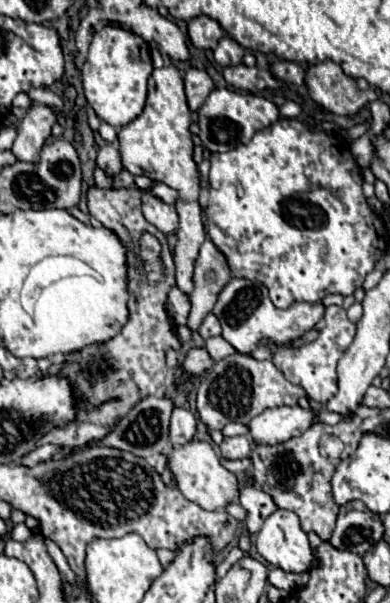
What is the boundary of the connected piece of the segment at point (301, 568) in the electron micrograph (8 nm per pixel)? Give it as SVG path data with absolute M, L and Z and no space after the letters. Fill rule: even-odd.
M290 510L270 514L258 532L258 552L284 572L308 572L318 566L306 532L300 528L298 516Z

